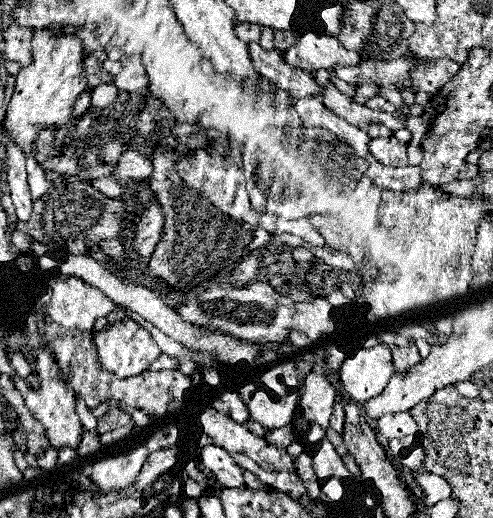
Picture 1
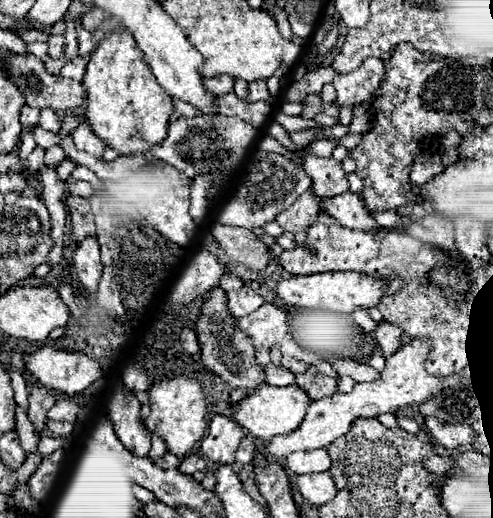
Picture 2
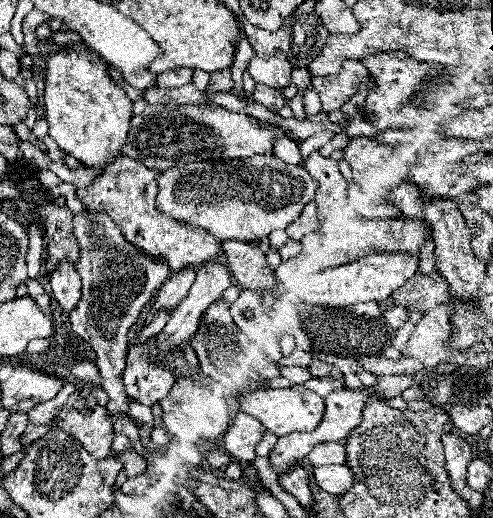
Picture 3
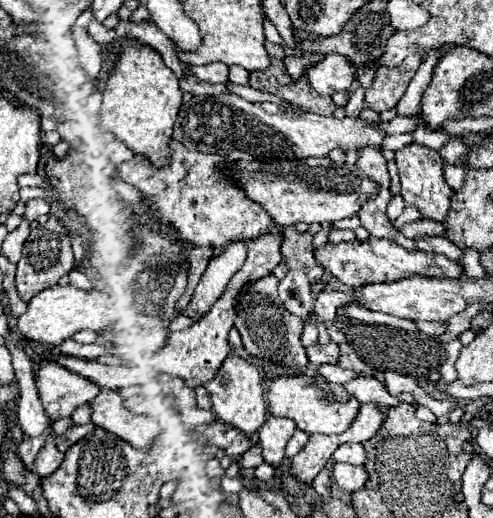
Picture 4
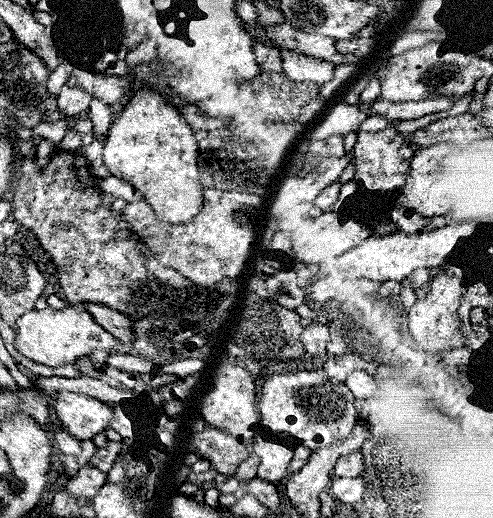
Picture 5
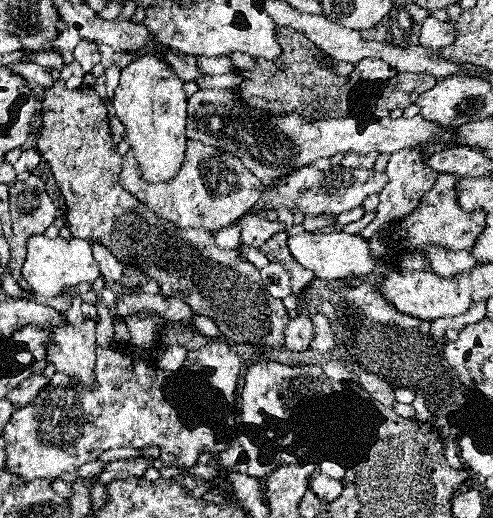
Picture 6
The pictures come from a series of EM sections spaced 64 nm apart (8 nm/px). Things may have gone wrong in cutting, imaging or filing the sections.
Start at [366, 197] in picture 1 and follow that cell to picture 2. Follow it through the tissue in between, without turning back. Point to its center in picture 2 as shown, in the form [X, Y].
[301, 217]

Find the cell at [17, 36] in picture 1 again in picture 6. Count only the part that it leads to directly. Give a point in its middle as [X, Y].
[2, 43]

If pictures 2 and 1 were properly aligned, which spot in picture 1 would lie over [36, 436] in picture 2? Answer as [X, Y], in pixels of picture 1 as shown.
[92, 437]

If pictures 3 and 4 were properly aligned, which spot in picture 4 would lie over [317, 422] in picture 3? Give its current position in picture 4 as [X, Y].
[343, 422]

